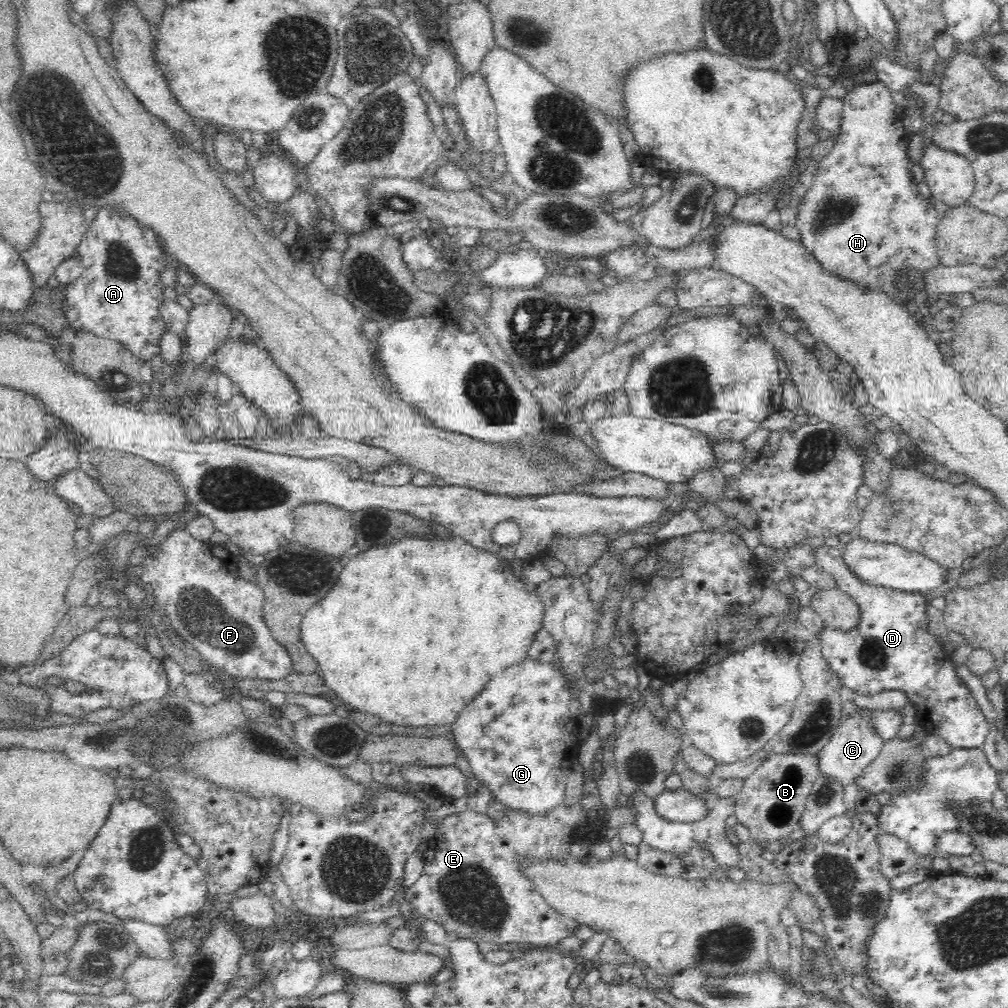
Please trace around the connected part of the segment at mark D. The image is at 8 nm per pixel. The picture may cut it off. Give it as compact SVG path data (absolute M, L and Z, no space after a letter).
M821 545L815 548L815 555L817 560L817 565L822 569L826 570L835 580L836 588L842 590L845 594L848 594L856 604L860 607L861 610L861 619L857 624L856 628L853 628L849 631L838 632L835 630L829 633L829 628L826 626L823 628L821 635L822 641L822 654L825 656L825 659L829 662L829 665L832 667L832 670L840 677L840 680L843 682L844 686L850 688L850 690L854 690L861 695L876 695L884 692L884 690L901 690L906 696L907 700L913 704L916 712L916 721L918 723L922 723L924 727L924 731L929 734L936 734L942 737L943 740L946 740L946 743L950 744L951 748L980 748L983 746L987 735L990 730L990 723L986 720L984 713L980 711L980 707L978 706L977 700L974 698L974 695L970 692L970 689L965 685L965 683L961 680L961 678L957 675L957 670L955 669L955 664L952 662L951 656L947 656L944 651L940 650L938 645L938 639L932 639L928 628L928 619L926 618L926 604L925 604L925 596L916 594L916 593L908 593L906 591L898 591L894 588L885 588L877 585L870 585L870 583L866 583L861 578L858 578L850 567L846 564L844 560L843 553L836 547L828 547L827 545Z

